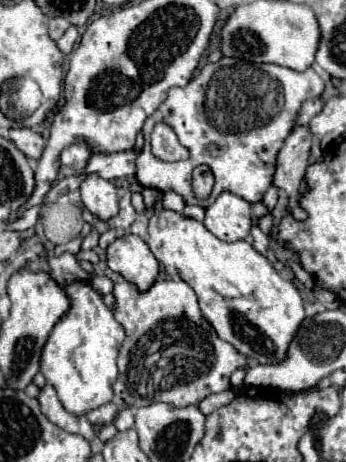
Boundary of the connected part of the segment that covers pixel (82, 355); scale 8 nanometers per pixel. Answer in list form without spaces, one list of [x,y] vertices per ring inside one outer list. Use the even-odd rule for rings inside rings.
[[[75,281],[65,287],[71,299],[71,307],[65,317],[53,327],[43,353],[41,353],[41,373],[45,375],[47,383],[55,387],[59,401],[63,407],[73,415],[85,415],[113,399],[113,383],[117,379],[117,353],[125,339],[125,331],[121,323],[115,321],[113,311],[103,303],[103,297],[91,289],[88,281]]]

